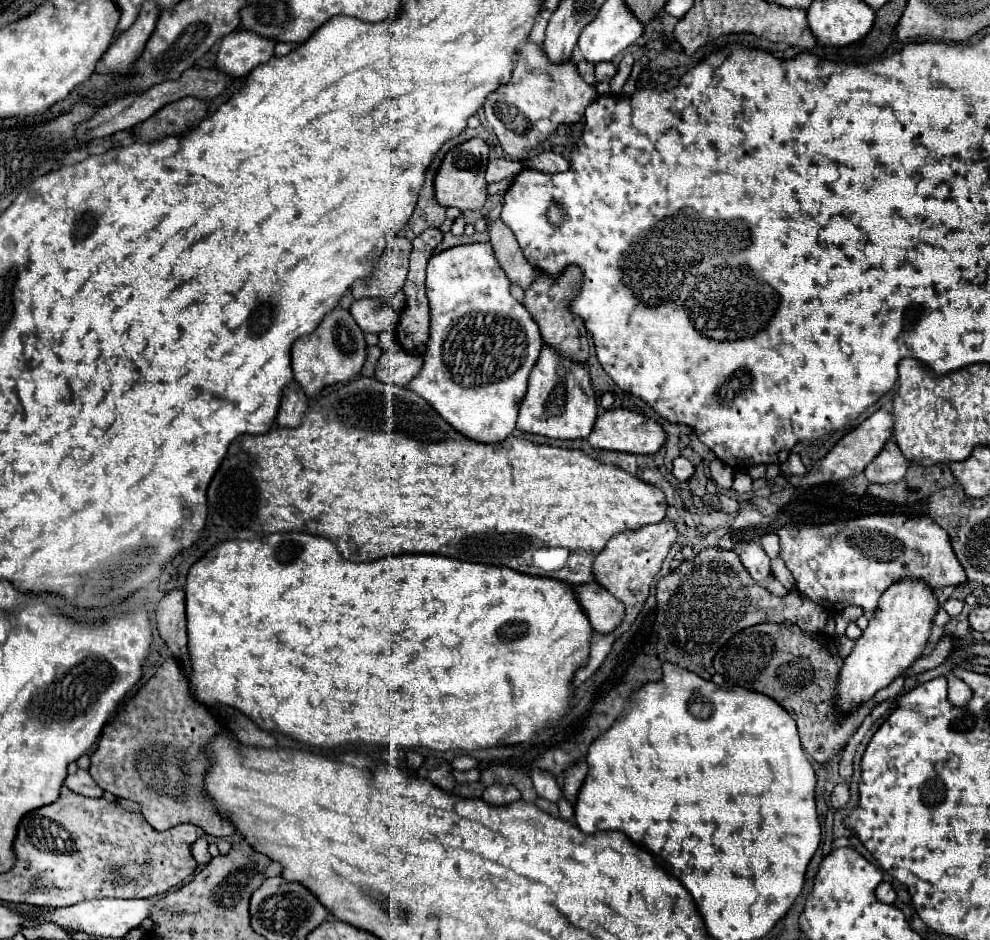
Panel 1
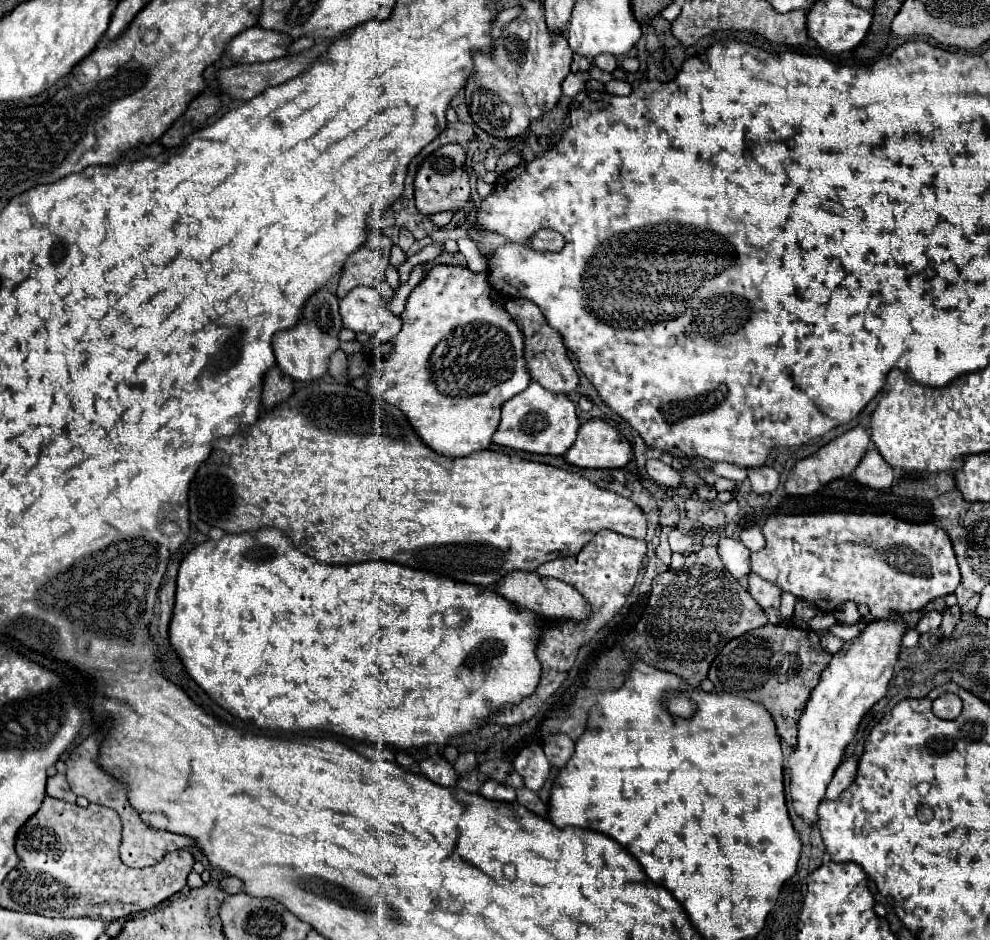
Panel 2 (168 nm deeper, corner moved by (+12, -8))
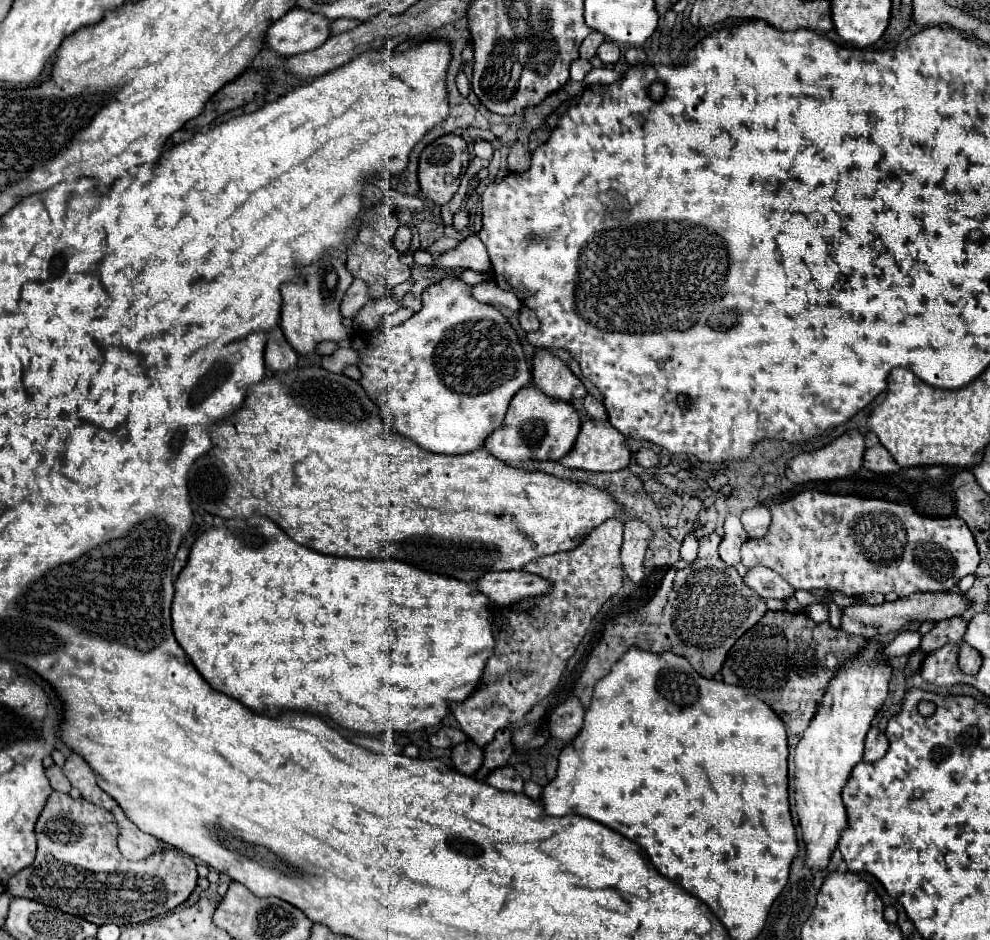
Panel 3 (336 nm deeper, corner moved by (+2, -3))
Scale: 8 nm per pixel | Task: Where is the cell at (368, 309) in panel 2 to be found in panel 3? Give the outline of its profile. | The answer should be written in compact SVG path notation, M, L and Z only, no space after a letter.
M353 279L351 287L347 289L347 293L345 293L343 301L341 301L339 311L341 311L343 317L353 317L369 299L371 299L371 297L369 297L369 293L367 293L365 283L361 283L361 279Z

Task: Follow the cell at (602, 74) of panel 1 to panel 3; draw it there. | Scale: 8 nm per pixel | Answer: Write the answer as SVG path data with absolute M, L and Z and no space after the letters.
M575 59L571 63L571 79L573 81L583 81L587 71L591 71L591 63L587 59Z

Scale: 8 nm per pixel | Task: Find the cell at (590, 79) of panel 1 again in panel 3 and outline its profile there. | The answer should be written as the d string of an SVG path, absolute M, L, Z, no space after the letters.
M591 33L583 43L581 43L581 47L579 47L579 55L583 57L583 59L591 59L591 57L595 57L595 53L597 53L597 47L601 45L605 41L605 37L601 35L601 33Z

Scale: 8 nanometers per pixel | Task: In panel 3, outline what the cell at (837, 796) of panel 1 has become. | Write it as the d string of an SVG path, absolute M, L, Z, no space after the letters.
M871 727L867 733L867 743L865 743L865 761L877 761L881 759L889 749L889 741L885 731L881 731L879 727Z

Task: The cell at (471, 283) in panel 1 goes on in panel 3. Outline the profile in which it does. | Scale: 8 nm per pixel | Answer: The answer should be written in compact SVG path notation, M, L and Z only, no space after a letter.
M445 277L441 283L431 285L423 293L423 307L421 307L421 311L417 311L417 315L413 315L405 323L395 325L395 327L387 327L387 329L383 329L383 325L381 325L379 331L373 331L371 337L369 337L369 341L365 343L363 351L359 351L359 371L361 371L359 385L365 389L367 397L381 407L385 423L391 425L405 439L417 443L421 449L431 451L431 453L441 453L441 455L449 455L449 453L471 453L471 451L479 449L483 445L483 439L489 437L503 423L505 413L507 413L507 407L509 407L509 401L513 399L513 395L531 377L529 367L527 367L527 361L525 361L525 355L523 355L523 347L519 345L519 339L517 339L515 331L511 329L511 325L491 305L485 305L485 303L475 301L469 295L469 285L463 283L463 281L459 281L457 277Z

